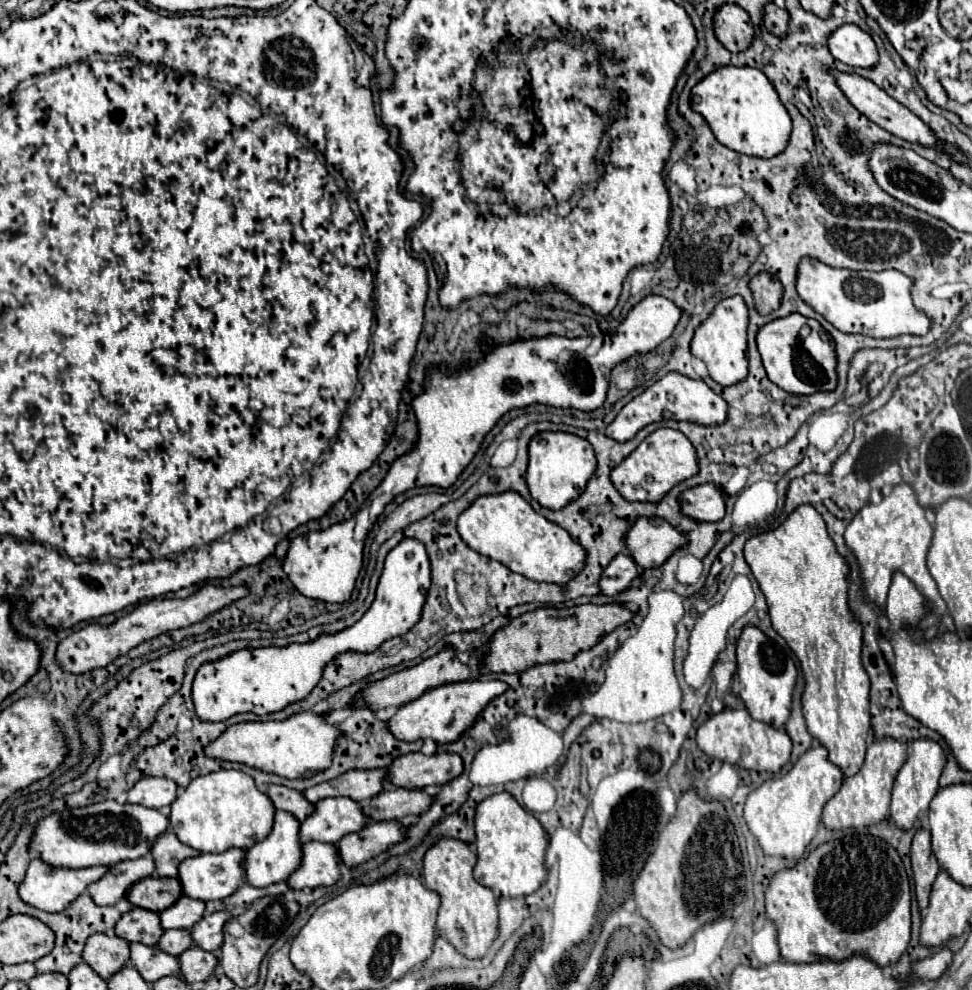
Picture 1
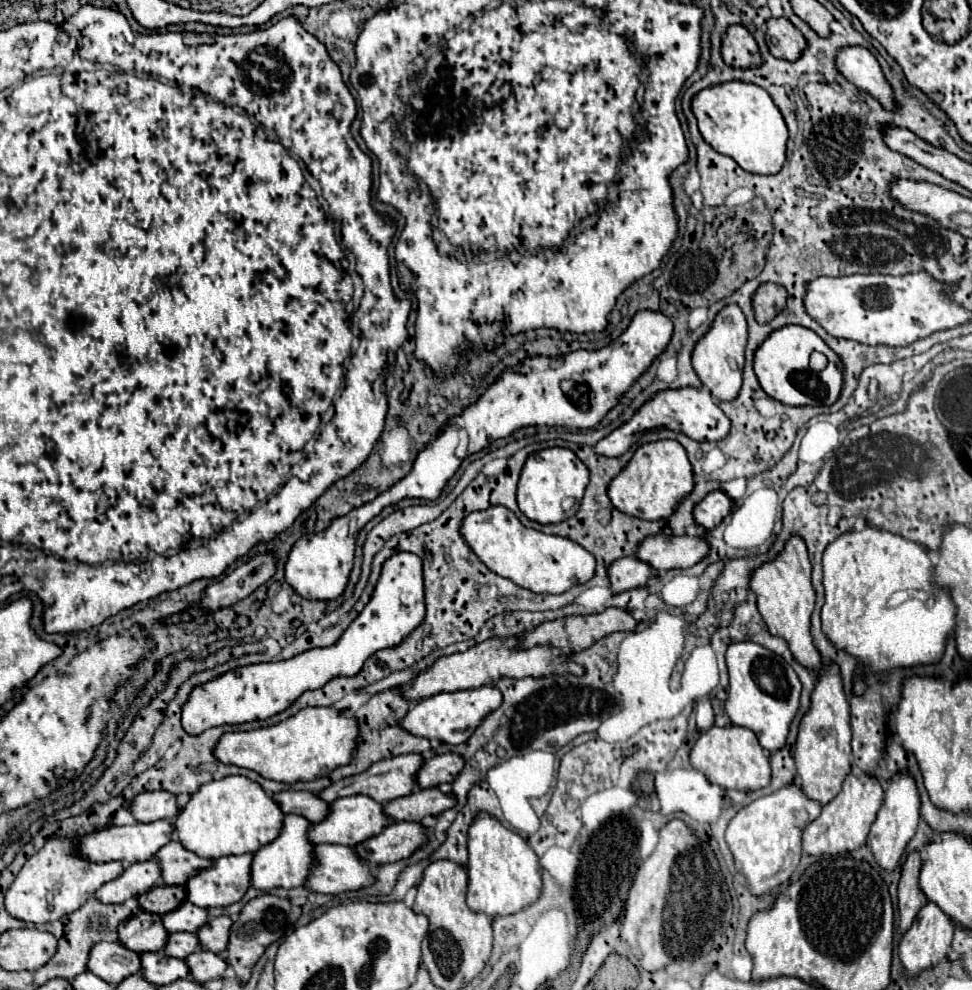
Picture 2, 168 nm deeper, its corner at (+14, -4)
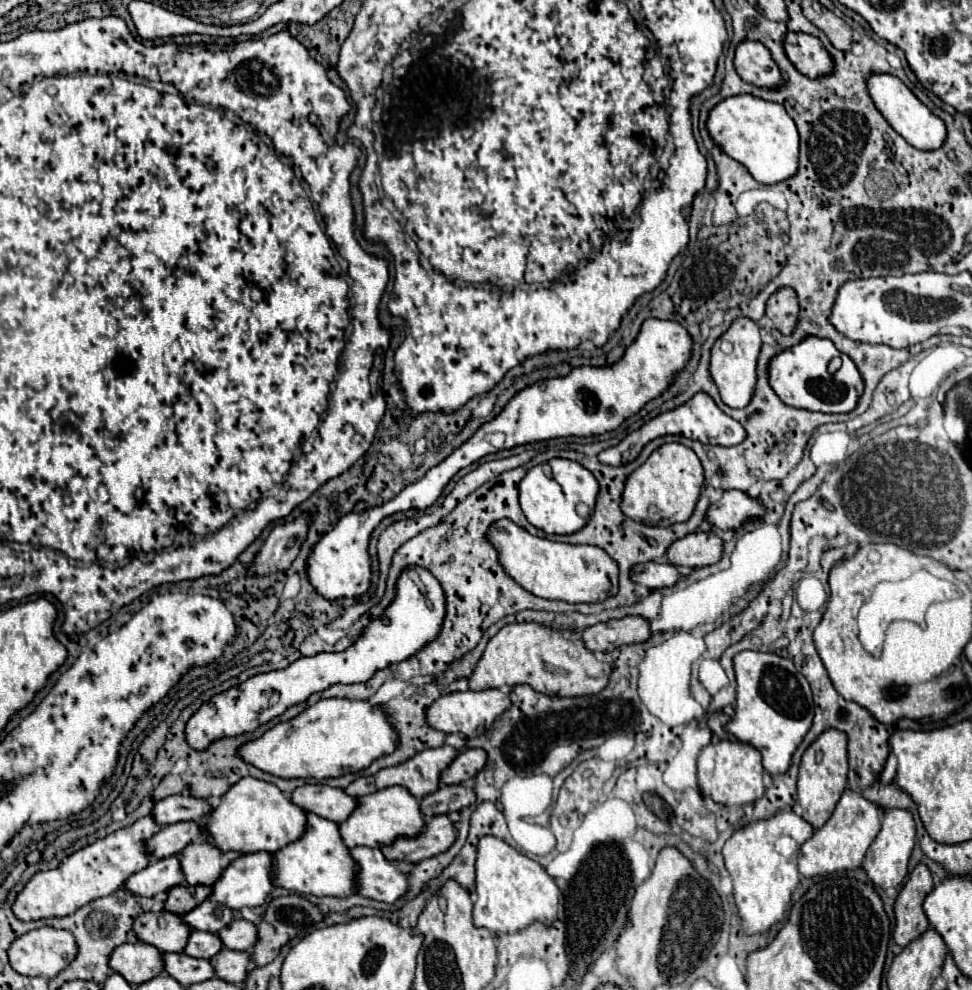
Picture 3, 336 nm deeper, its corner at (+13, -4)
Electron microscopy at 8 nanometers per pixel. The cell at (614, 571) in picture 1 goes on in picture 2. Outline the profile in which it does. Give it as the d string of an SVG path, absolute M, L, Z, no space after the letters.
M627 556L611 562L607 568L607 576L611 582L611 590L615 594L621 594L625 590L643 586L653 576L653 572L649 564L637 560L635 556Z

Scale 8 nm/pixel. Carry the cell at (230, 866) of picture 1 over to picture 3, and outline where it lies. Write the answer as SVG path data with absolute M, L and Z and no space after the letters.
M270 852L240 856L214 884L214 894L210 900L222 902L232 910L240 910L244 906L262 906L274 888L272 860L274 856Z

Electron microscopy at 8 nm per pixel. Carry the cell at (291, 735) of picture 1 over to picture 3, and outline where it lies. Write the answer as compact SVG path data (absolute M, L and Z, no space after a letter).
M326 698L306 708L290 722L280 722L262 738L248 742L238 750L246 762L280 778L334 778L348 772L360 772L374 760L396 750L400 736L388 722L388 714L368 700Z

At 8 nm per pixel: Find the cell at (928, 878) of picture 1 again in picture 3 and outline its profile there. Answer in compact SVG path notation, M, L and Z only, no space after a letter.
M918 864L912 874L908 876L908 882L900 890L896 902L894 902L894 942L900 948L906 948L912 940L920 938L928 930L928 918L922 910L924 898L934 890L934 882L930 876L930 870L924 864Z

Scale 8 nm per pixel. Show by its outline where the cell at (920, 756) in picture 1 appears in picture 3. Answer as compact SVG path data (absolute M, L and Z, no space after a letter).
M896 808L886 810L882 818L882 830L872 842L872 846L868 848L868 854L862 864L866 876L882 890L898 888L908 874L908 860L910 860L914 844L916 844L916 824L914 824L912 814L906 810L896 810Z

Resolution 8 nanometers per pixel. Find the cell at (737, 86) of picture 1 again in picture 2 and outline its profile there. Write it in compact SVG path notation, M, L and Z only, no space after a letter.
M731 80L703 88L691 100L691 110L705 142L719 154L731 156L743 170L753 174L775 174L783 166L787 126L779 108L761 86Z

